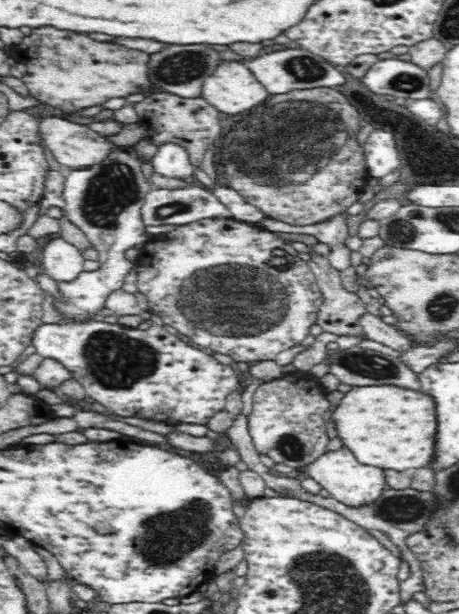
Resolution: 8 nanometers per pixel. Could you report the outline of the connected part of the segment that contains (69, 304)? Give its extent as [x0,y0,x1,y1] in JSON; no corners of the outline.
[53,146,152,322]

